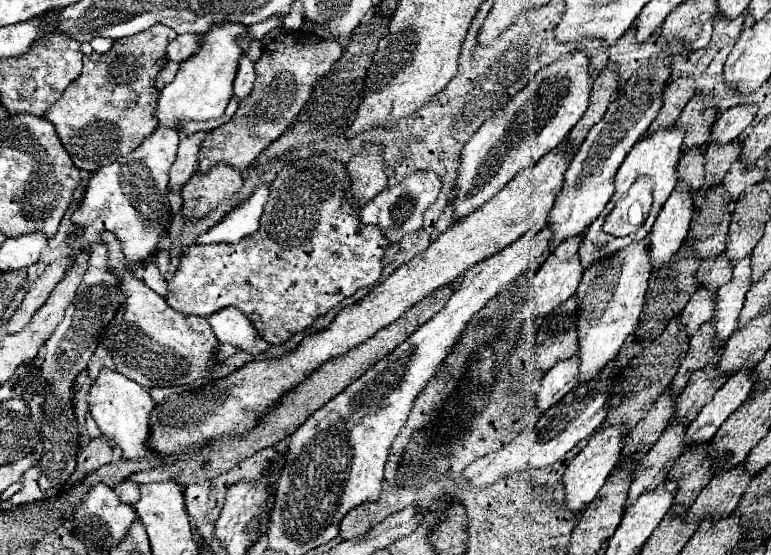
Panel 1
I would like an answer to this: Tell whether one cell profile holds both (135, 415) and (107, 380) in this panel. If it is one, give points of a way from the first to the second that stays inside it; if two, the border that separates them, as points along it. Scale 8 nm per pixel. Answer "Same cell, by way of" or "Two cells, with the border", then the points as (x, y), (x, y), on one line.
Same cell, by way of (119, 397)

